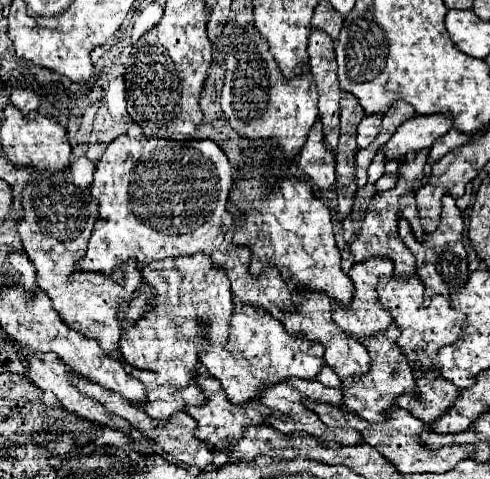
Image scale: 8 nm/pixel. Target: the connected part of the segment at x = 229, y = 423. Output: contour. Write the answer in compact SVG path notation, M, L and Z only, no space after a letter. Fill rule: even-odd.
M197 374L195 384L205 392L207 402L203 406L187 406L187 414L197 422L195 438L207 446L221 446L221 442L237 442L245 426L253 424L249 416L243 414L241 406L231 404L225 398L219 382L207 378L207 374Z

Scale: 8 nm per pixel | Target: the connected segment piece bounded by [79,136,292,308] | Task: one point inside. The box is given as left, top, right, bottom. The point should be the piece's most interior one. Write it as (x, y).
(158, 199)

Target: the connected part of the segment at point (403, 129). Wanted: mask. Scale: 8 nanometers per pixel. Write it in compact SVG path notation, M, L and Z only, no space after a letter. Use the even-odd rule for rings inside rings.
M431 114L415 116L399 126L393 138L383 146L387 158L401 160L407 152L429 148L437 138L445 136L453 128L453 116Z

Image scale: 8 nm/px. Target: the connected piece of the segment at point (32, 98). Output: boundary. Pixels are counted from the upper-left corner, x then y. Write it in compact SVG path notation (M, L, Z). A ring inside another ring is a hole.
M15 88L9 102L17 106L23 114L29 114L39 108L39 96L31 88Z

